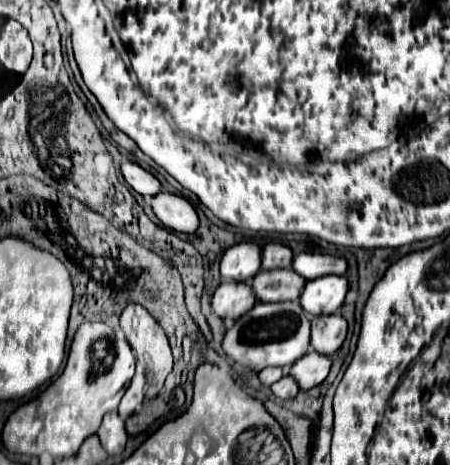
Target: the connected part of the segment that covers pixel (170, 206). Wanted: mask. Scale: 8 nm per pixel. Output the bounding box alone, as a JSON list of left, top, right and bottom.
[152,192,198,232]

